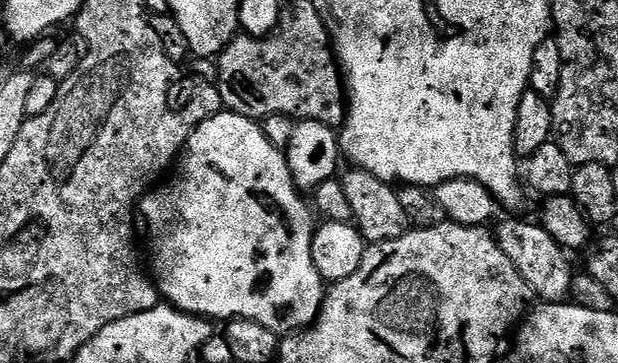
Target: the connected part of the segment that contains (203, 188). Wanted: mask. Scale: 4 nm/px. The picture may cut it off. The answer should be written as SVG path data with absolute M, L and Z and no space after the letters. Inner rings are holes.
M220 111L214 117L205 119L187 137L181 160L174 173L175 178L172 179L171 185L160 184L158 187L152 188L143 194L143 200L137 206L138 220L139 217L143 220L143 229L147 232L147 245L151 248L151 265L155 268L153 277L157 282L160 294L176 309L182 309L185 313L193 313L196 317L204 319L216 319L215 317L255 319L260 316L258 307L254 305L255 297L261 296L264 289L264 318L262 317L264 322L270 323L272 326L287 324L303 325L299 327L310 326L319 316L319 309L323 306L325 296L325 282L313 263L312 255L312 239L317 228L316 222L313 223L315 213L313 209L312 211L307 209L306 203L299 198L302 196L300 190L295 188L295 180L291 178L286 152L278 149L273 143L269 143L269 139L263 134L262 124L258 120L243 117L239 113L230 111Z

